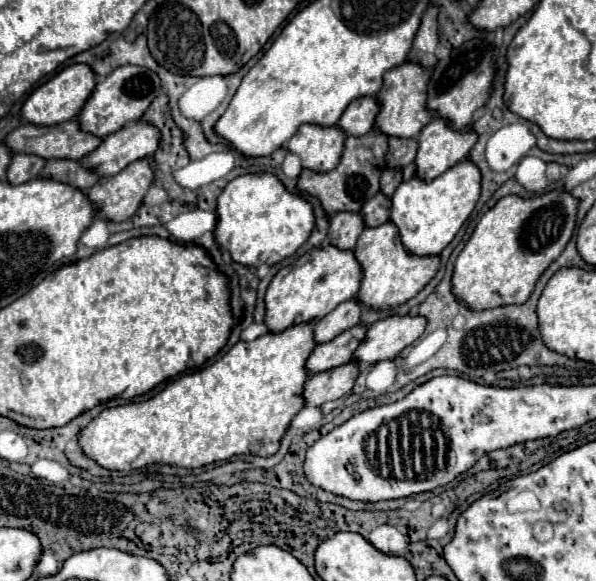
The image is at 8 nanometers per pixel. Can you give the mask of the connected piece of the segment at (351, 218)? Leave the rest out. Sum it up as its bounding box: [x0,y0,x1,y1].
[330,211,364,249]

